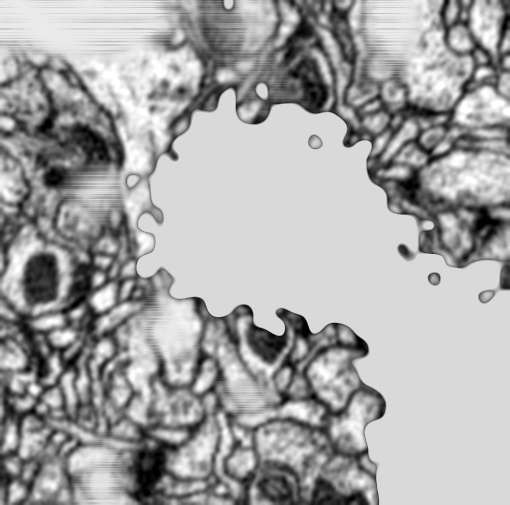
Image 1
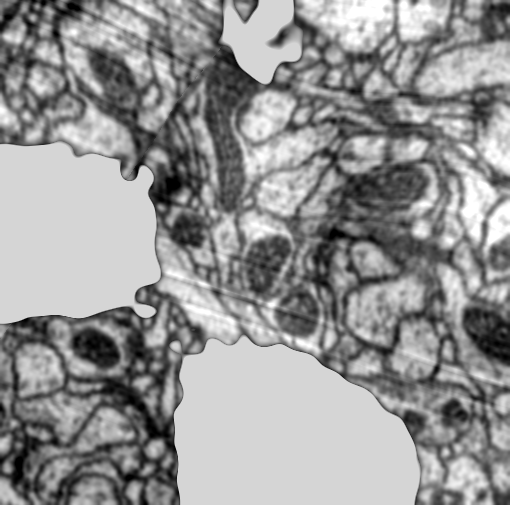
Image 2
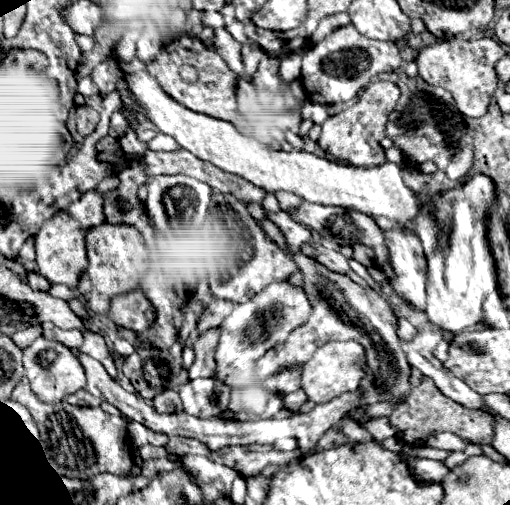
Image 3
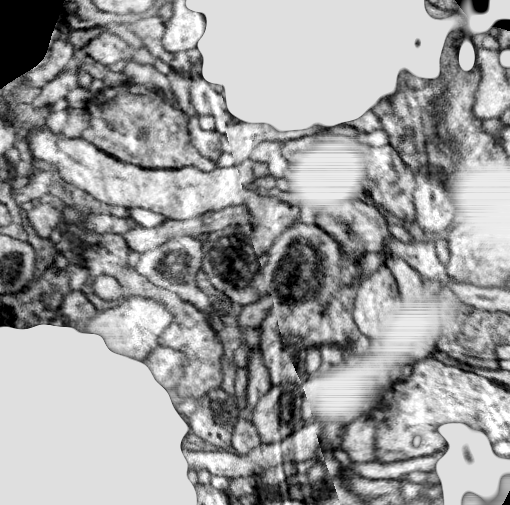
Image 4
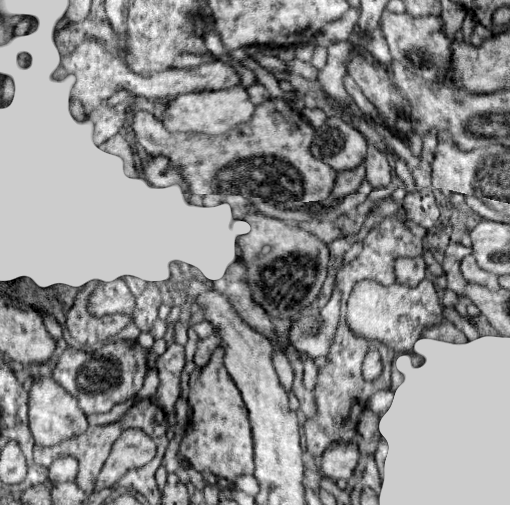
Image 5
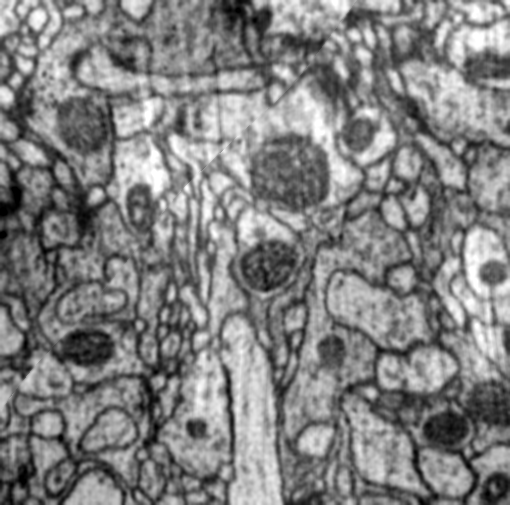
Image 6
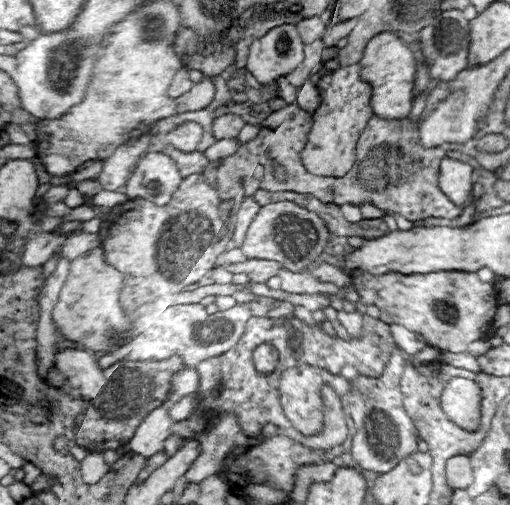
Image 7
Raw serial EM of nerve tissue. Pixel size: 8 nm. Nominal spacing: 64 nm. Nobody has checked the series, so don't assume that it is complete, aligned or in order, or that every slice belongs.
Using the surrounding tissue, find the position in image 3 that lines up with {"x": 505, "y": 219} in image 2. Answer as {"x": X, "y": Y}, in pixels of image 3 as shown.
{"x": 64, "y": 378}

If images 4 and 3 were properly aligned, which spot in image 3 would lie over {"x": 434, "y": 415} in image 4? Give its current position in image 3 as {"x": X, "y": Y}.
{"x": 325, "y": 493}

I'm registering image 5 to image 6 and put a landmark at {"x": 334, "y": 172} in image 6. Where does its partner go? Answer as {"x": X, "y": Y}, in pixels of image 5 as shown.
{"x": 311, "y": 173}

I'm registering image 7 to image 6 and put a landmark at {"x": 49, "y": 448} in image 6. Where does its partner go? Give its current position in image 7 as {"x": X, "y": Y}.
{"x": 483, "y": 471}

